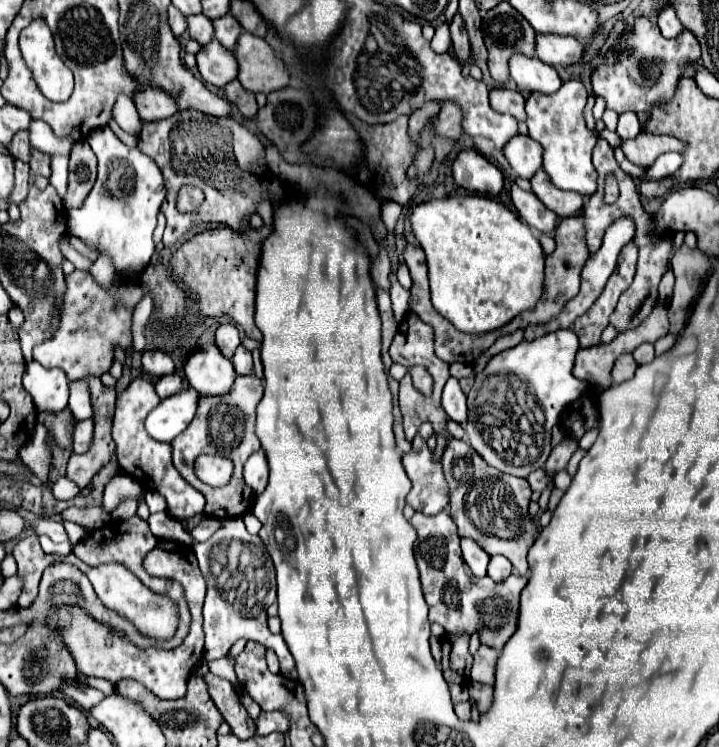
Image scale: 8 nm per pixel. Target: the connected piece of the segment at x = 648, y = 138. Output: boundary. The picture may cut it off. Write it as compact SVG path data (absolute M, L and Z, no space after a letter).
M641 132L633 140L623 140L621 150L625 152L627 160L631 160L641 168L647 168L665 152L681 152L683 142L679 142L673 136L655 136L655 134Z

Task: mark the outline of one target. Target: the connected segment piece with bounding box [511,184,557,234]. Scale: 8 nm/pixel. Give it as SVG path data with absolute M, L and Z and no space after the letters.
M513 184L511 200L513 200L521 220L529 228L533 228L537 232L545 232L545 234L553 234L555 232L557 214L547 210L547 206L543 206L543 202L539 202L539 198L535 198L533 192L525 192L517 184Z

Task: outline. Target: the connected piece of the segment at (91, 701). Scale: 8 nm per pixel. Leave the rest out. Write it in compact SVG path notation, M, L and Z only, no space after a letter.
M67 682L63 688L61 688L63 694L67 694L69 698L73 698L77 702L79 708L83 708L85 712L91 710L91 706L97 706L105 694L101 690L95 690L95 688L89 688L89 686L83 686L83 684L77 684L77 682Z

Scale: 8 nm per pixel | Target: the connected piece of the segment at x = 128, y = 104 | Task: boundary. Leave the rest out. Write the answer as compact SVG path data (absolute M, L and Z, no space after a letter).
M121 94L113 106L113 118L115 122L125 130L129 132L131 136L137 136L139 130L141 130L141 124L143 120L139 118L137 110L135 110L135 104L133 100L127 96L127 94Z

